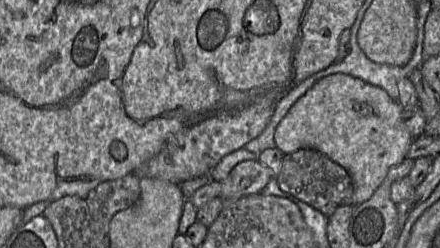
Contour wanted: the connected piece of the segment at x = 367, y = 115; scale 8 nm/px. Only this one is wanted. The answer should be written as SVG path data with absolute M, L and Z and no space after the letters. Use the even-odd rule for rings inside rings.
M336 73L318 80L280 121L274 132L276 147L282 153L290 154L299 149L309 148L319 151L342 166L353 182L353 206L360 205L371 198L381 185L388 171L402 163L415 138L403 123L403 107L388 93L360 78Z

